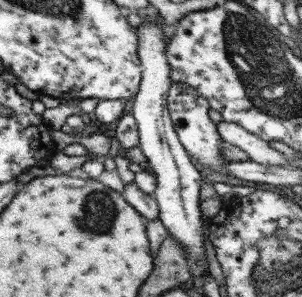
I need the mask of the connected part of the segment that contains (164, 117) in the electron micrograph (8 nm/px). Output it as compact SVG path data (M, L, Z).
M143 19L140 27L136 27L135 29L138 35L137 54L143 70L140 86L138 92L136 92L136 97L134 97L134 105L132 105L130 113L134 116L137 123L139 147L147 157L146 167L156 177L157 186L152 196L157 201L159 207L159 219L162 221L164 227L166 227L167 233L172 235L176 241L182 243L182 249L186 251L188 262L196 263L196 261L202 261L206 257L206 249L204 248L204 241L206 241L204 233L206 233L206 229L202 225L206 224L207 219L201 212L199 195L200 187L202 187L208 176L197 166L192 157L187 154L185 147L180 143L170 117L170 112L168 112L167 97L172 85L170 65L168 65L168 59L166 59L166 46L169 33L162 27L159 20L149 22Z

